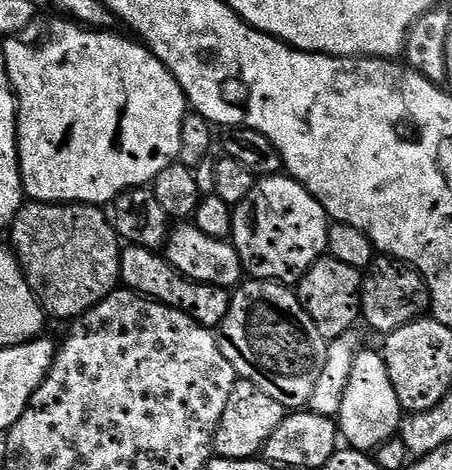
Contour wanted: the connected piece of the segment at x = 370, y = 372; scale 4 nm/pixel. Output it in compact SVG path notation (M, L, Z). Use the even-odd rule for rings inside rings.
M367 350L358 353L349 377L339 411L339 434L344 441L345 438L349 441L346 443L352 449L373 452L400 431L403 411L399 396L395 396L384 357L378 351L376 354L373 350Z

